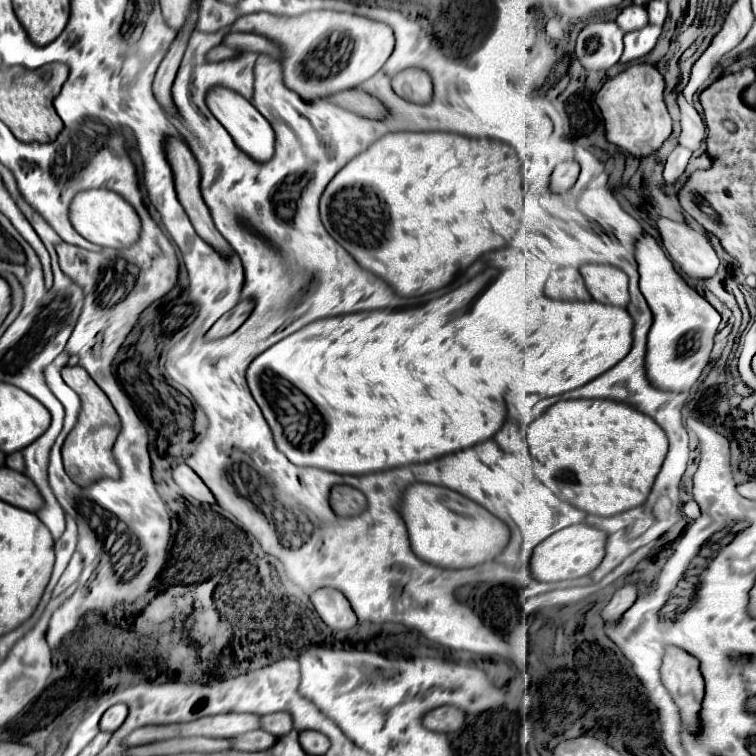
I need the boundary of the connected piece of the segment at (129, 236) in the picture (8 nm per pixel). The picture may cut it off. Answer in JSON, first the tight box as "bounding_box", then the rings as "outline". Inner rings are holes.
{"bounding_box":[71,188,141,250],"outline":[[[105,188],[87,190],[73,198],[71,224],[89,242],[93,242],[97,246],[105,246],[105,248],[115,248],[115,250],[133,246],[141,234],[141,222],[139,222],[137,212],[133,210],[133,206],[129,202],[125,202],[119,194],[109,192]]]}

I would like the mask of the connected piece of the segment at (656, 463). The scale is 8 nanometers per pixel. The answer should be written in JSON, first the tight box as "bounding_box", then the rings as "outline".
{"bounding_box":[527,400,667,516],"outline":[[[559,400],[557,404],[553,404],[551,408],[547,408],[537,420],[533,420],[527,426],[527,440],[531,446],[531,456],[533,456],[533,472],[535,476],[553,492],[557,494],[561,500],[569,502],[571,506],[587,512],[587,514],[595,514],[595,516],[615,516],[617,512],[625,512],[629,508],[641,506],[655,482],[657,472],[661,470],[661,464],[665,460],[667,454],[667,436],[665,432],[643,412],[639,412],[637,408],[625,404],[625,402],[615,402],[615,400]]]}

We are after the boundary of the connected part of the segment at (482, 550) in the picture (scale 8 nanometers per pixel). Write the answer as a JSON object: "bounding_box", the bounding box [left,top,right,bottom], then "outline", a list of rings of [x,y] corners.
{"bounding_box":[401,482,511,568],"outline":[[[419,482],[405,490],[401,514],[407,524],[415,556],[441,568],[471,568],[497,558],[511,538],[507,524],[475,502],[467,504],[469,512],[455,512],[447,506],[447,494],[455,496],[453,490],[447,492],[443,486]]]}

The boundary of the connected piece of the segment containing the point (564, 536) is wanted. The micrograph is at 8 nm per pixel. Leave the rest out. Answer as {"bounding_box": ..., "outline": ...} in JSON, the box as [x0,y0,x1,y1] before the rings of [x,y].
{"bounding_box":[531,522,607,582],"outline":[[[583,522],[551,534],[533,552],[533,558],[531,558],[533,578],[539,582],[559,582],[559,580],[573,580],[573,578],[591,574],[605,556],[605,540],[607,540],[607,534],[603,530]]]}

